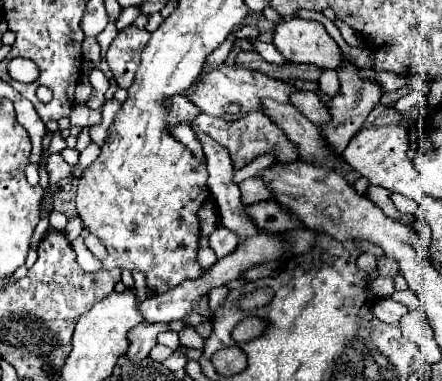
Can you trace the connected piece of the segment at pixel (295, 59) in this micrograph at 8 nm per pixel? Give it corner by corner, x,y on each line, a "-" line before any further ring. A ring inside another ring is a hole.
293,18
277,24
273,44
293,64
315,64
321,70
339,70
343,64
337,42
313,20

